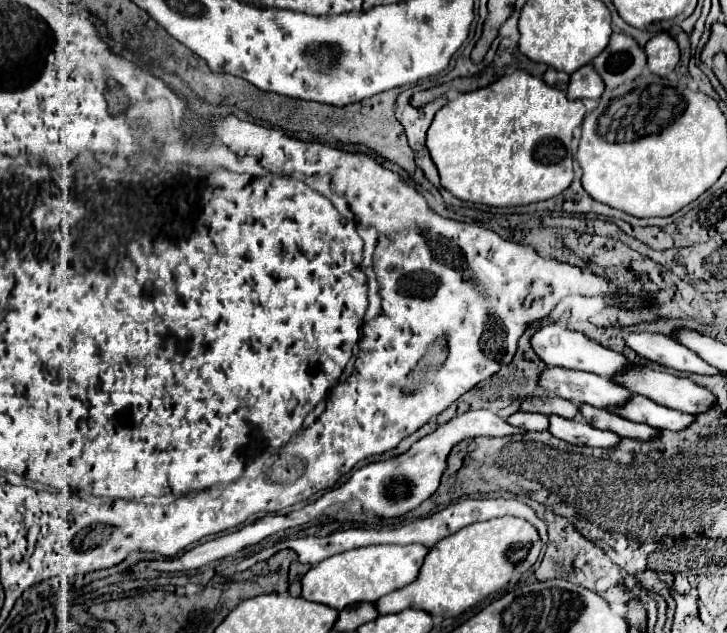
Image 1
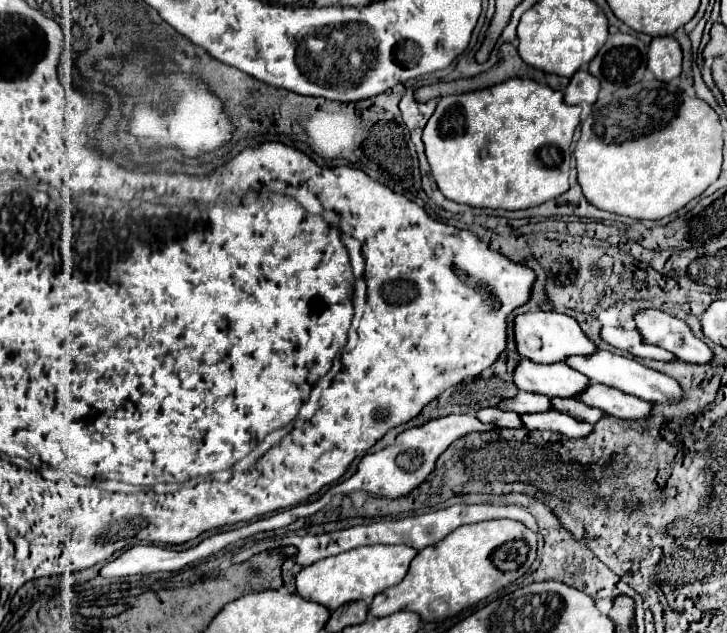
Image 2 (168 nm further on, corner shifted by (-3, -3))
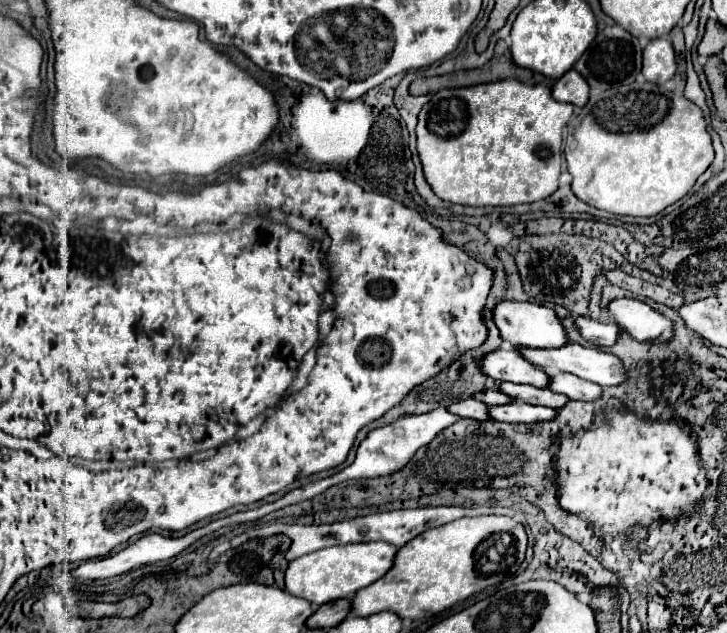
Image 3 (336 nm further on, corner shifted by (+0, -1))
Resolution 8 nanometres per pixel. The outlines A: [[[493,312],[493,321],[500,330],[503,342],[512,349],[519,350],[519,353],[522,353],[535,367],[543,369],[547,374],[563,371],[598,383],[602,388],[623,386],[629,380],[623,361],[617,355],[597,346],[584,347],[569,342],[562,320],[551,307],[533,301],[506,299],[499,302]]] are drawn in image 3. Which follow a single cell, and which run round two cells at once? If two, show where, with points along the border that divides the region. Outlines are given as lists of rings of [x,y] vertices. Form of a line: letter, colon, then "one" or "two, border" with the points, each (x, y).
A: two, border (568, 342), (558, 348), (523, 348), (519, 350)

